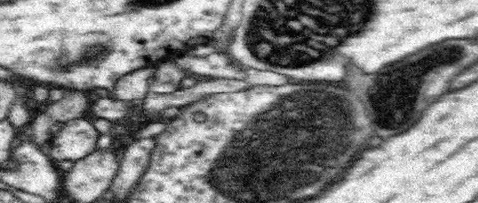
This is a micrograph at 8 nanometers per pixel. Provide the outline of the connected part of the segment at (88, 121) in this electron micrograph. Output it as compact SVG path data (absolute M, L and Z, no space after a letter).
M89 115L74 118L66 121L60 132L50 136L45 151L63 169L80 162L98 149L98 139L101 136Z

